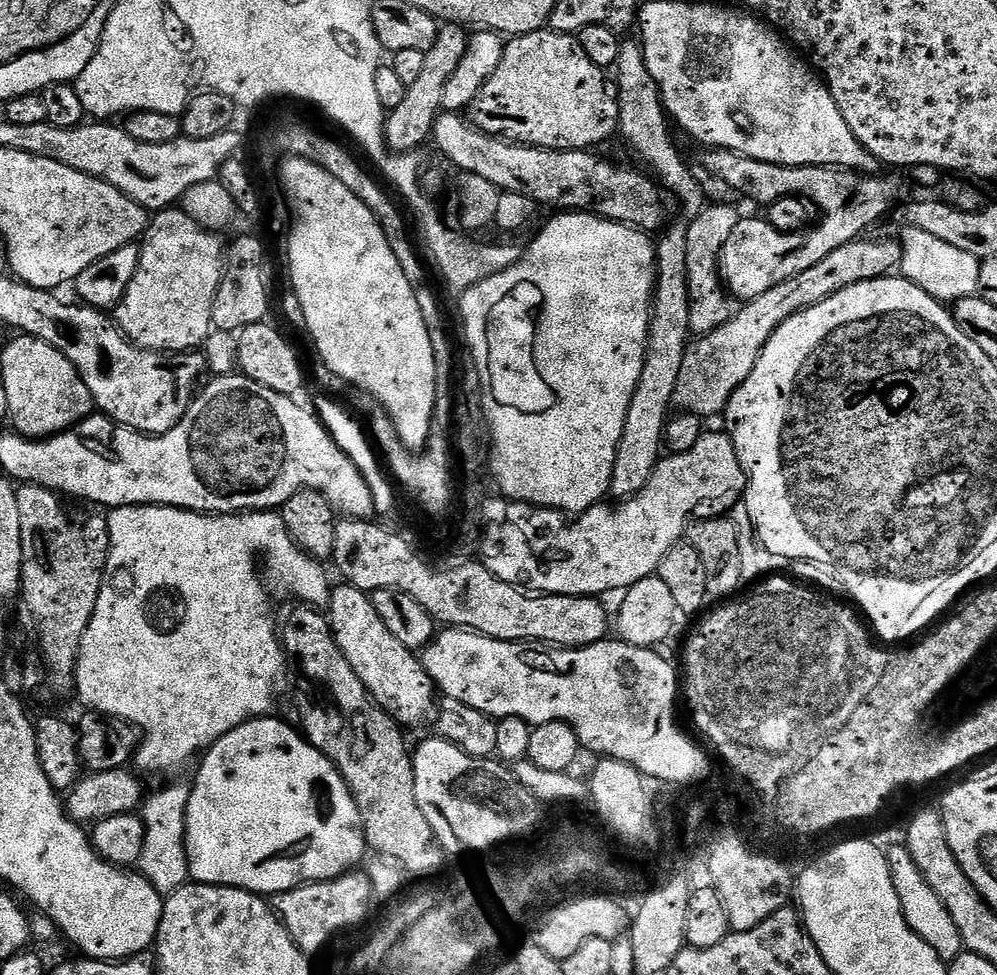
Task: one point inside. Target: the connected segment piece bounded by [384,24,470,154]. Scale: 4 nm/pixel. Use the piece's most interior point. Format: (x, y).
(408, 127)

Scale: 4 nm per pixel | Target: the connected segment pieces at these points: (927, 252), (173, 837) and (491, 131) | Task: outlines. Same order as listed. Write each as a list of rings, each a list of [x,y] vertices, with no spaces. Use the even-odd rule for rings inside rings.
[[[906,226],[903,231],[898,236],[904,249],[904,257],[898,269],[903,279],[926,290],[926,294],[941,302],[955,302],[977,295],[981,261],[974,254],[966,254],[966,250],[958,250],[958,246],[950,246],[950,242],[942,242],[941,239],[912,226]]]
[[[186,783],[172,784],[157,796],[149,795],[142,805],[144,822],[144,849],[138,868],[161,894],[171,894],[189,883],[188,871],[188,794]]]
[[[545,30],[525,36],[513,36],[505,43],[502,62],[498,66],[498,70],[486,82],[486,86],[482,86],[478,98],[472,104],[470,120],[481,132],[488,136],[498,136],[500,139],[514,144],[523,144],[525,148],[548,148],[552,152],[587,152],[596,150],[596,147],[603,140],[608,140],[612,135],[614,137],[617,135],[620,126],[620,94],[616,90],[615,83],[610,79],[609,73],[605,69],[594,66],[594,62],[590,62],[586,50],[582,50],[580,41],[575,35]]]

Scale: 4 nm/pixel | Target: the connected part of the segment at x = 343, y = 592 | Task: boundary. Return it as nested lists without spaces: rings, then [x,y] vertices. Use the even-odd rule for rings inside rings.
[[[347,582],[341,585],[332,590],[330,623],[346,662],[350,662],[354,674],[358,674],[362,686],[366,686],[378,707],[389,712],[397,724],[422,723],[437,707],[438,689],[424,669],[421,657],[413,649],[402,646],[402,642],[386,630],[386,622],[378,618],[378,610],[374,610],[369,593]]]

